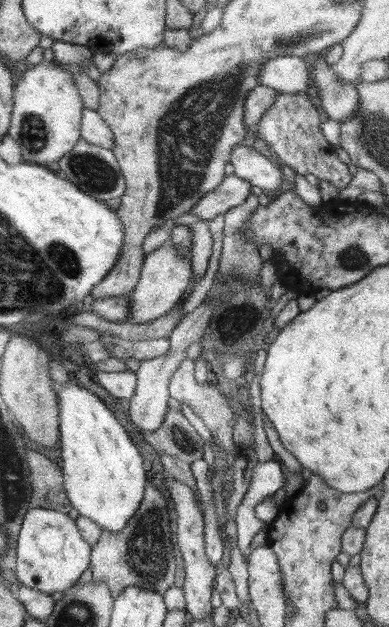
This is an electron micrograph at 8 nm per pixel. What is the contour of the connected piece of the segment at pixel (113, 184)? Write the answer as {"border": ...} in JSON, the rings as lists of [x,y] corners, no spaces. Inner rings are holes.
{"border":[[[81,138],[67,155],[60,158],[58,168],[66,180],[98,200],[107,201],[124,194],[125,180],[112,149],[90,144]]]}

